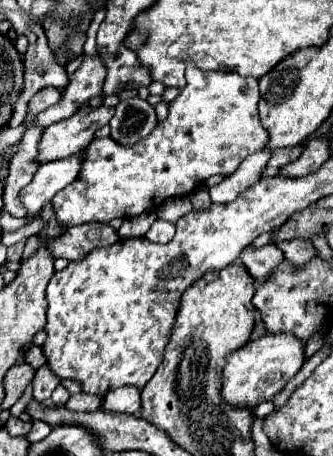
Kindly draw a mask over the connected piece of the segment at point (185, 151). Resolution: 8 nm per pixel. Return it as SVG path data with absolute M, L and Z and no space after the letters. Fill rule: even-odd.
M188 65L186 81L188 85L170 103L168 119L164 123L158 123L144 141L136 143L134 147L124 147L112 143L112 139L106 137L94 139L88 145L88 155L84 159L80 175L52 199L58 221L74 227L90 221L110 223L114 217L136 217L144 211L160 207L164 199L190 195L198 187L198 183L206 181L212 175L232 175L250 153L264 149L264 145L268 143L268 133L260 125L258 117L258 79L240 77L236 75L236 71L200 71L198 67Z

